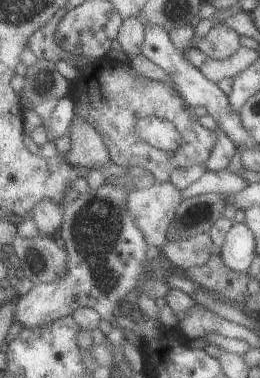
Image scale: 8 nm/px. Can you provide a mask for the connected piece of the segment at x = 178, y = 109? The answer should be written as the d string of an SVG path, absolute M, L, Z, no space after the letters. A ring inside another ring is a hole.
M51 17L41 25L41 28L29 35L26 47L40 59L53 63L61 60L76 69L77 77L68 83L68 96L73 102L73 115L85 119L99 133L109 160L123 169L129 165L139 165L144 172L153 175L156 183L168 181L175 167L202 165L207 160L215 145L215 133L197 123L196 118L192 116L191 108L186 106L170 83L141 77L131 67L124 70L122 63L110 59L107 55L93 59L85 55L66 53L55 43L53 31L56 31L57 23L59 19ZM146 116L154 116L171 123L181 137L181 145L173 151L165 152L139 141L133 133L133 127L139 119Z

